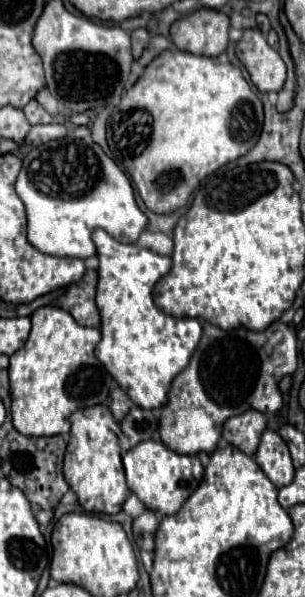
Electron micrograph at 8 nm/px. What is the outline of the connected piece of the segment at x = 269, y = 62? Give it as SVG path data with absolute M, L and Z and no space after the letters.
M248 28L236 44L236 56L246 66L254 86L260 92L278 92L286 80L286 66L272 50L260 30Z

